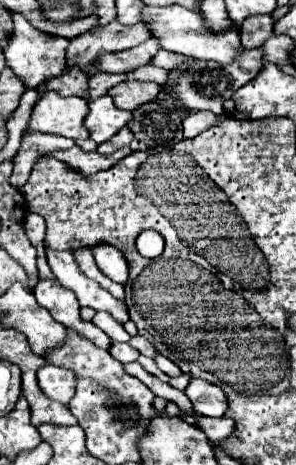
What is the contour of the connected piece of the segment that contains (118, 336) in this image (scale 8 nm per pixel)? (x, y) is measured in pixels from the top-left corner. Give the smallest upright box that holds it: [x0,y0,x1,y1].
[92,311,130,342]

